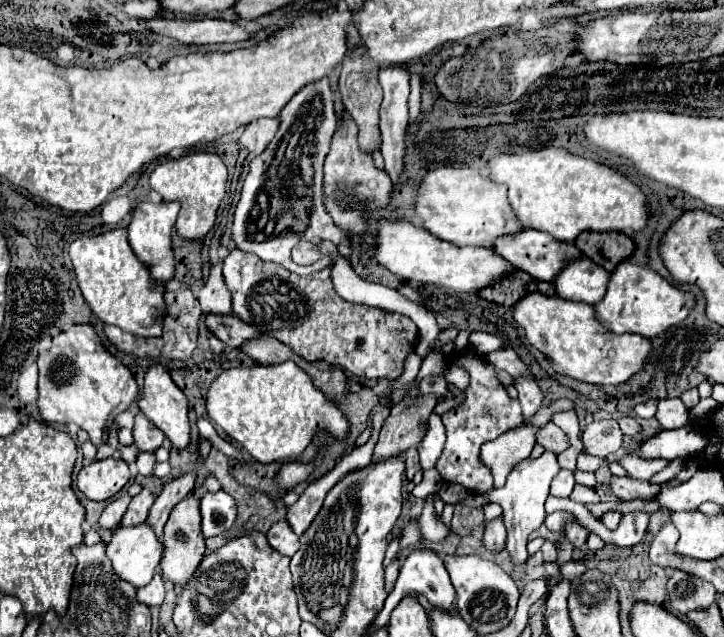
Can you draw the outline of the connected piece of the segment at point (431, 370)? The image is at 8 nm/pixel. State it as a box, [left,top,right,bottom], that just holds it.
[415,350,445,383]

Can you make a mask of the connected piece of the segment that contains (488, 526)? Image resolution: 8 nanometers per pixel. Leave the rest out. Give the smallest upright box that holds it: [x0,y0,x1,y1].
[484,518,506,552]

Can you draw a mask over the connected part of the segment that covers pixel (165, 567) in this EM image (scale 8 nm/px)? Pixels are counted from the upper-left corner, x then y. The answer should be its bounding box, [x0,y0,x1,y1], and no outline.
[160,494,204,586]

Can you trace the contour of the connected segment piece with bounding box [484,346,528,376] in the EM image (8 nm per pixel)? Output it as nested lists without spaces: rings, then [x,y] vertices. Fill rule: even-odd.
[[[504,346],[500,350],[494,350],[490,354],[484,356],[486,362],[490,360],[490,364],[498,370],[506,370],[510,376],[518,376],[518,374],[526,374],[528,368],[524,366],[524,362],[518,358],[518,354],[510,348],[510,346]]]

